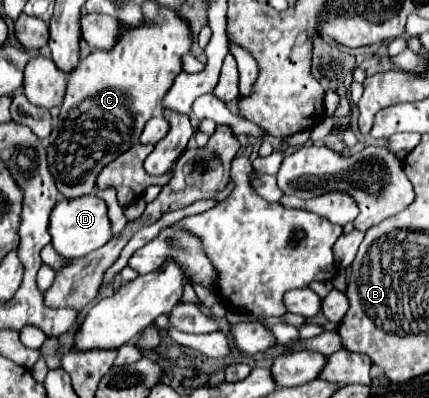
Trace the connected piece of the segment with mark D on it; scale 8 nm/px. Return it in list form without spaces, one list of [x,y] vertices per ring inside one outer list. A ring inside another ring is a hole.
[[[83,196],[83,198],[73,198],[73,200],[59,200],[55,210],[51,212],[51,222],[49,230],[53,236],[53,246],[55,250],[65,256],[65,258],[81,258],[87,256],[89,252],[105,246],[111,238],[111,220],[107,216],[107,204],[99,196]]]

